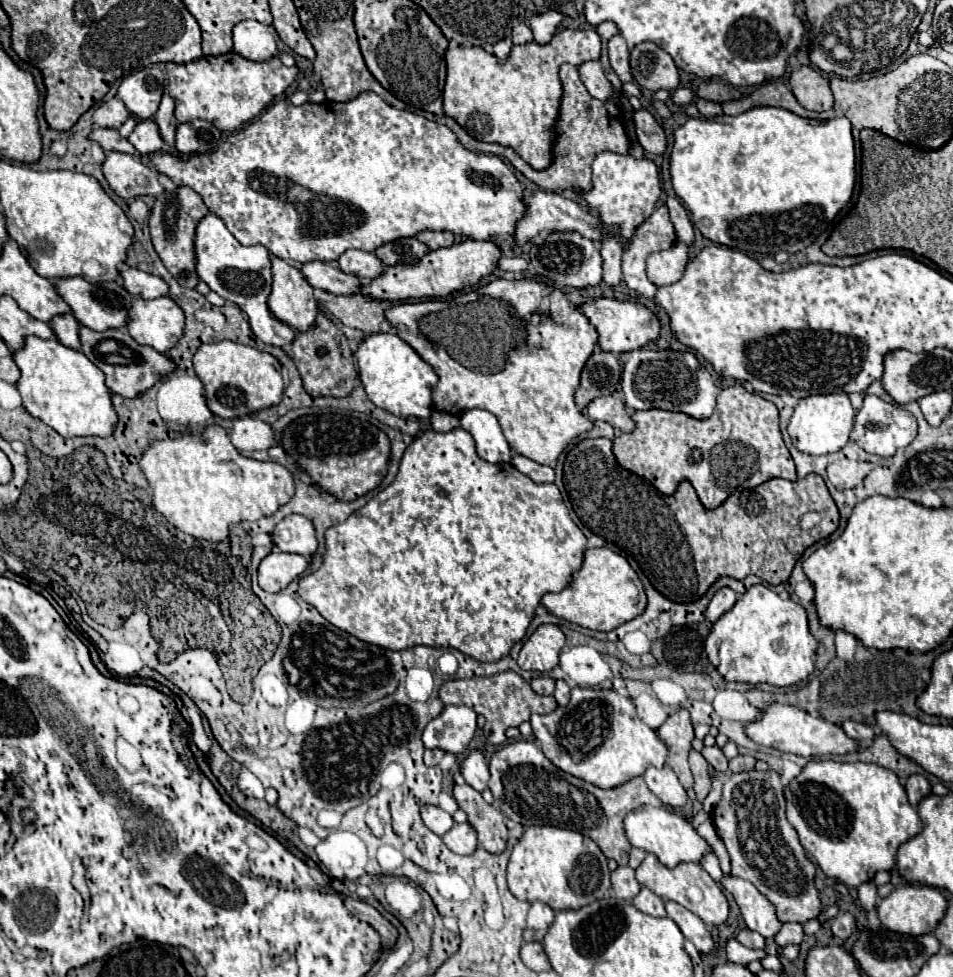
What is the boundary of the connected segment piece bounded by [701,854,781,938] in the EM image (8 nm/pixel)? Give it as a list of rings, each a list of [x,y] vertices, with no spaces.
[[[713,854],[703,856],[701,866],[713,880],[721,882],[721,886],[733,894],[749,930],[759,932],[763,938],[773,938],[781,930],[781,922],[775,914],[775,904],[767,896],[763,896],[749,880],[733,874],[723,874],[723,870],[719,868],[719,860],[713,858]]]

